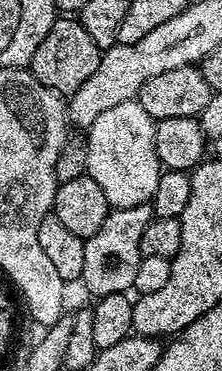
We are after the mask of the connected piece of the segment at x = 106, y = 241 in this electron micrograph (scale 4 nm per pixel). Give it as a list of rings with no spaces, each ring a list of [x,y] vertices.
[[[147,202],[134,208],[112,208],[109,209],[106,220],[102,220],[102,228],[98,228],[94,236],[84,239],[86,252],[80,282],[92,296],[101,298],[133,289],[134,276],[138,276],[138,264],[141,259],[142,232],[146,232],[146,224],[150,224],[153,217],[152,207]]]

